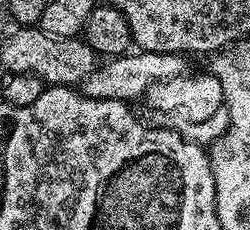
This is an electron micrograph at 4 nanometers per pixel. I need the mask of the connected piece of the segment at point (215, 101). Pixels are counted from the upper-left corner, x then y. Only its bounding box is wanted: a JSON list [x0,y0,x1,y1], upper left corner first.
[144,73,230,145]

